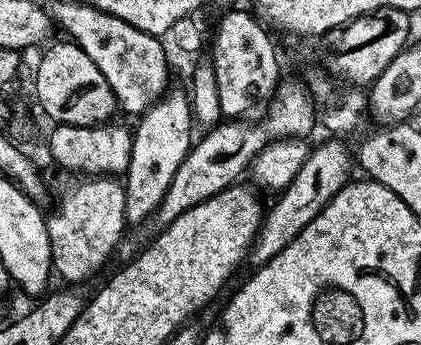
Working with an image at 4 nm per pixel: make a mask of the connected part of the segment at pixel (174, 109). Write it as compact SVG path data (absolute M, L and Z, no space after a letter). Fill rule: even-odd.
M175 89L161 95L160 99L149 111L139 116L137 127L132 131L132 152L130 165L123 176L124 196L126 197L127 224L146 223L161 204L166 189L170 189L170 181L174 181L174 173L178 173L178 165L188 156L192 148L194 134L193 108L189 96Z

